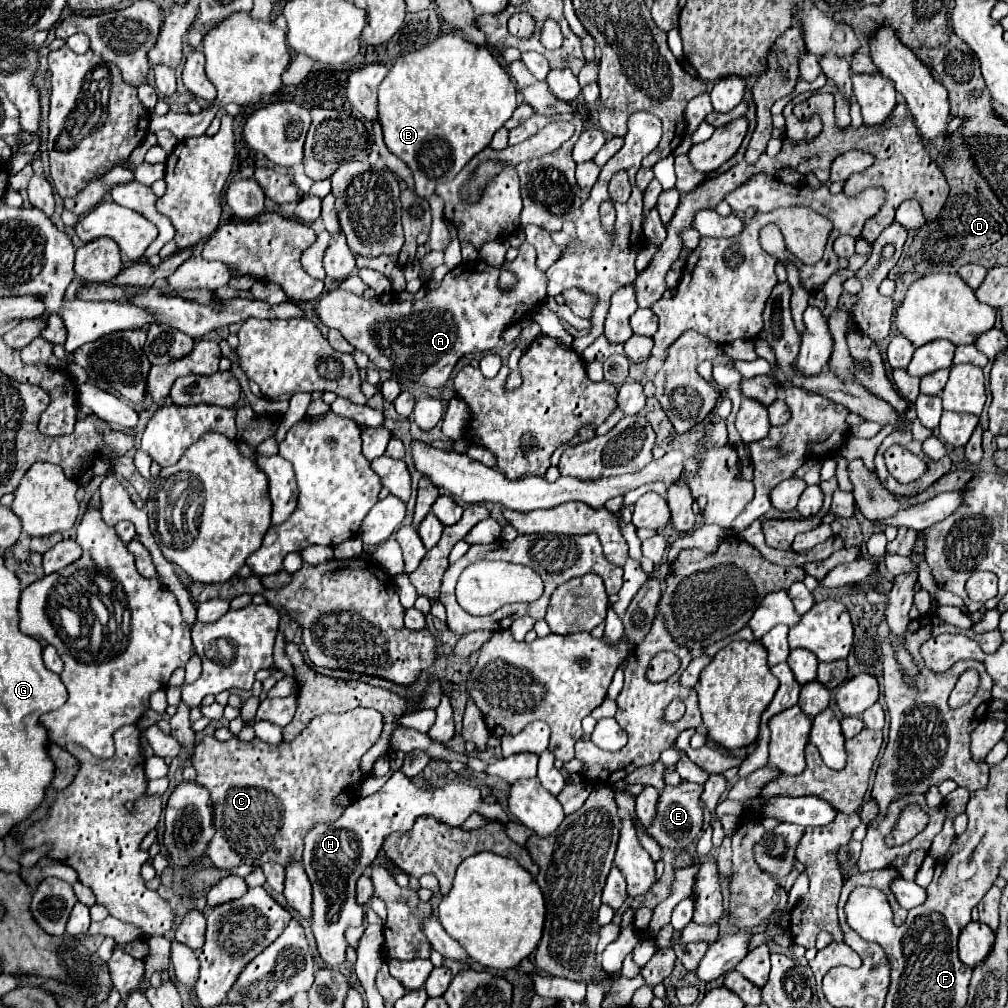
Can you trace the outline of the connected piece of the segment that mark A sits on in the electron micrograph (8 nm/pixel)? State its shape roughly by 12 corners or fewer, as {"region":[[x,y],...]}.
{"region":[[524,243],[500,267],[464,261],[412,295],[314,303],[378,369],[442,389],[546,299]]}

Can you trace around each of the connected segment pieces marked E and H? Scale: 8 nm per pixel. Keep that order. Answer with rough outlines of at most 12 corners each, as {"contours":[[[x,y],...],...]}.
{"contours":[[[702,787],[660,791],[646,829],[674,853],[702,831]],[[394,771],[380,791],[304,839],[310,925],[326,965],[364,921],[356,883],[390,833],[428,813],[508,821],[478,787],[422,791]]]}

